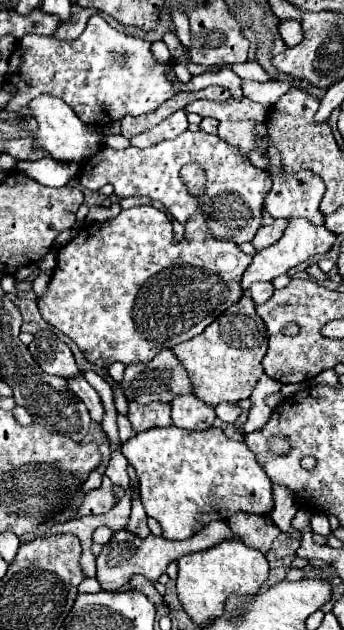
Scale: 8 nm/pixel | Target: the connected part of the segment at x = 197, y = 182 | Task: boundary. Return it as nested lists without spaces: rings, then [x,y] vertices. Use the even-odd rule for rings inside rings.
[[[186,165],[184,169],[181,169],[182,181],[195,197],[200,197],[200,189],[204,185],[204,175],[202,171],[198,169],[198,165]]]

